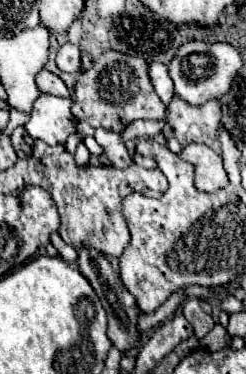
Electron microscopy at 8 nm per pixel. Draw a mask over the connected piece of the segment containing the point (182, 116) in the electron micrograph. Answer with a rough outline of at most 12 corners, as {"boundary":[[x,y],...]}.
{"boundary":[[170,101],[164,137],[216,149],[220,103]]}

